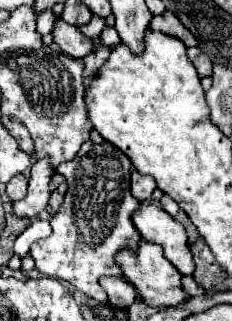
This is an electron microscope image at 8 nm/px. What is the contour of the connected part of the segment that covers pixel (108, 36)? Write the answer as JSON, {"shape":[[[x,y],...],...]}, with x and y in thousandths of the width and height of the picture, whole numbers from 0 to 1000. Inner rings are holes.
{"shape":[[[453,84],[444,103],[427,109],[427,121],[435,121],[435,134],[444,134],[453,146],[470,146],[470,153],[487,153],[487,146],[513,134],[513,109],[504,109],[504,97],[496,97],[487,84]]]}

